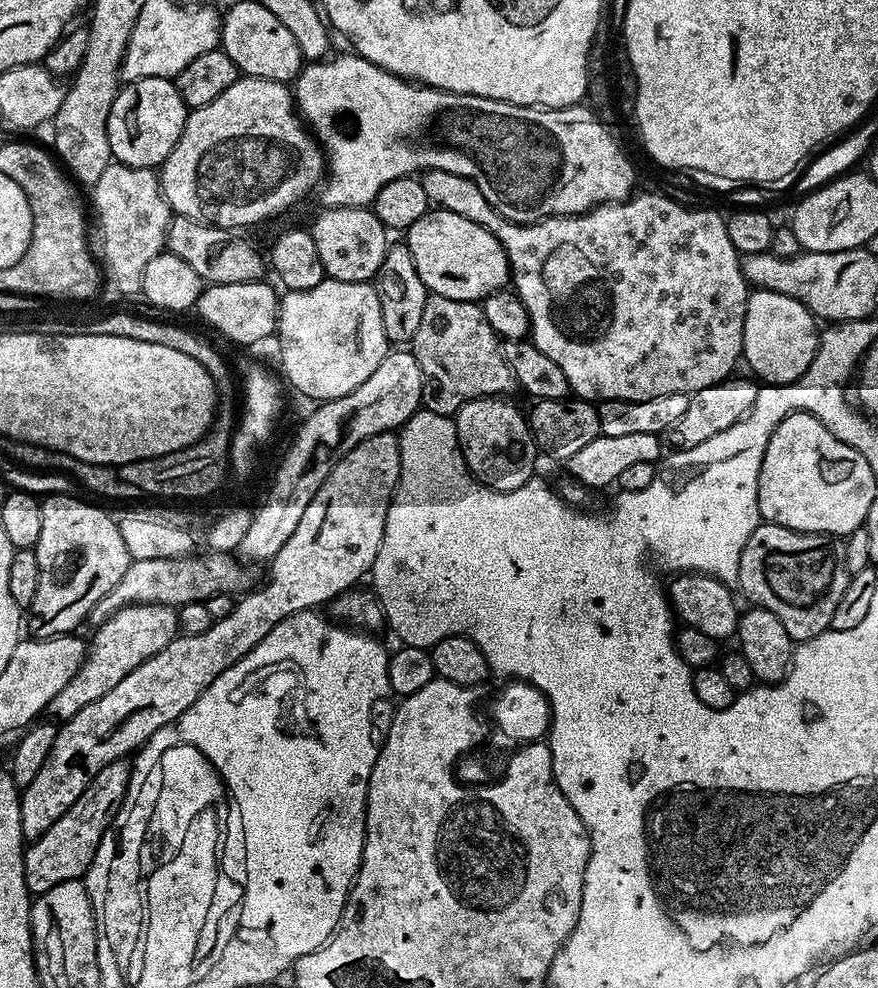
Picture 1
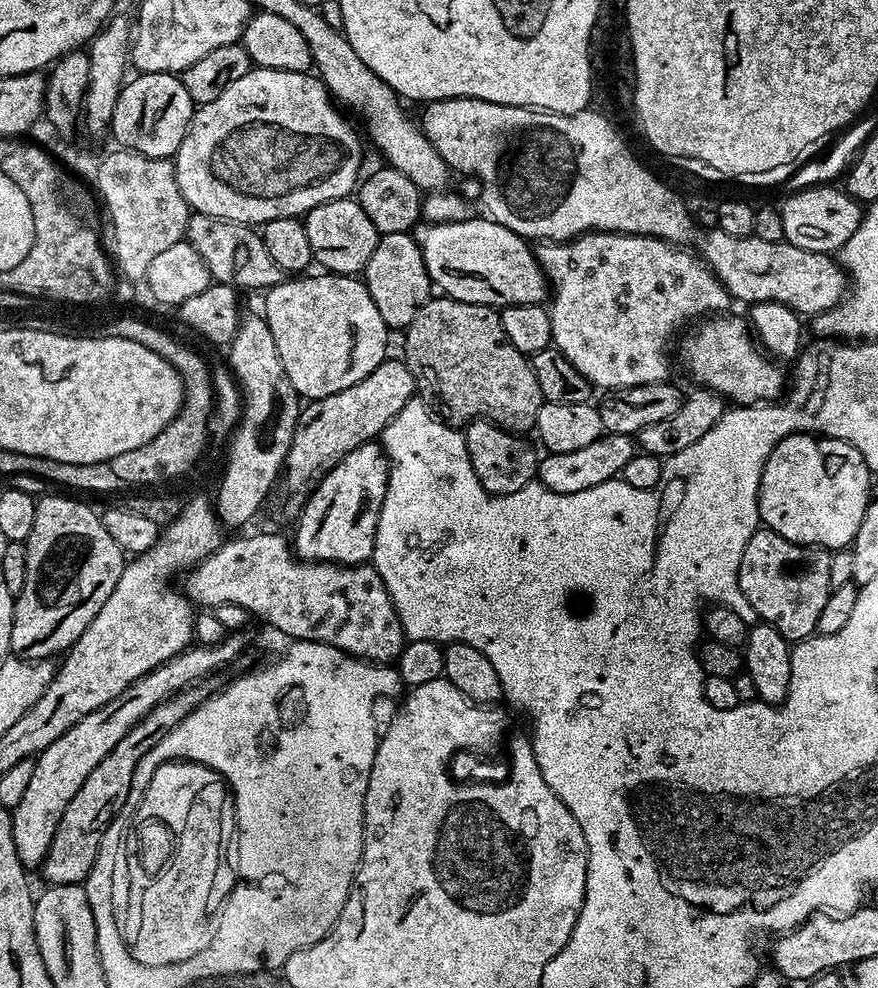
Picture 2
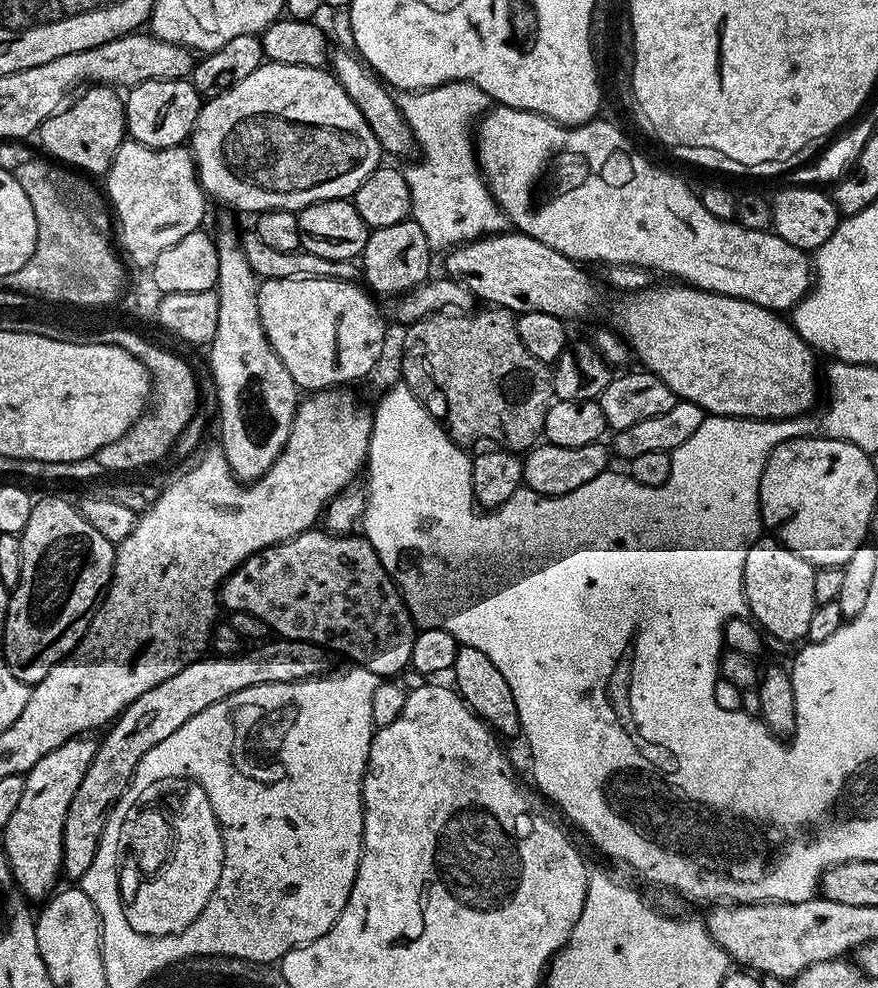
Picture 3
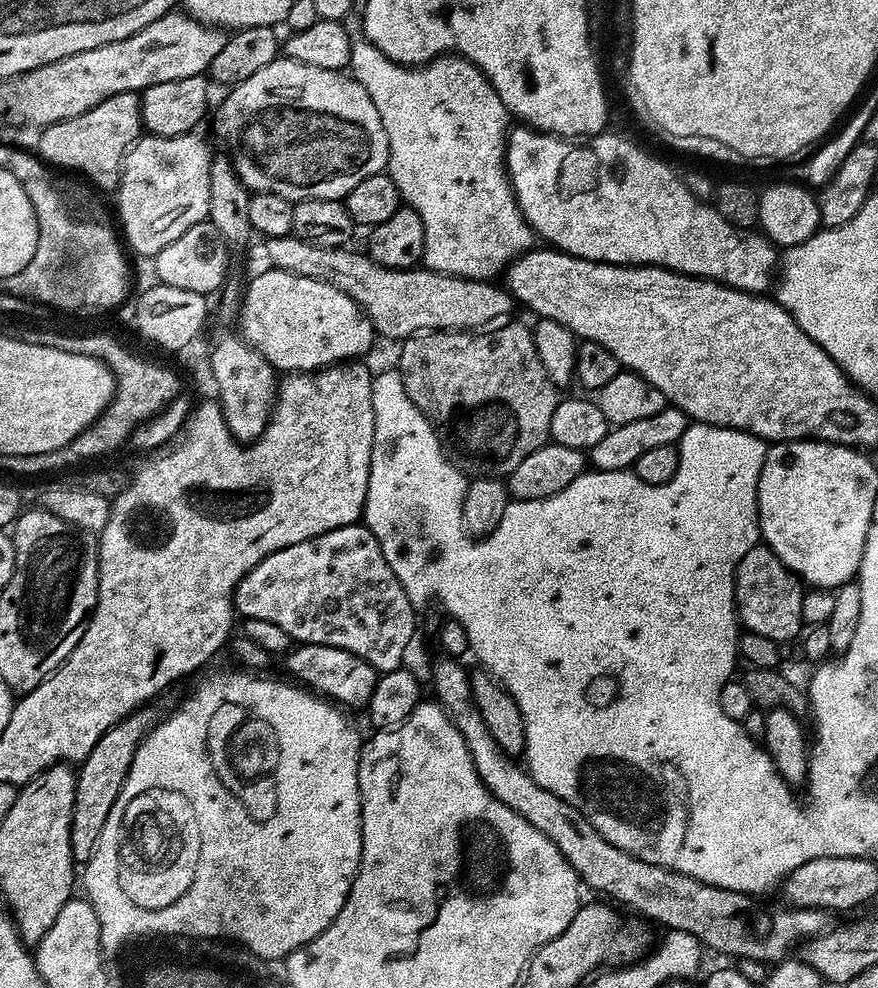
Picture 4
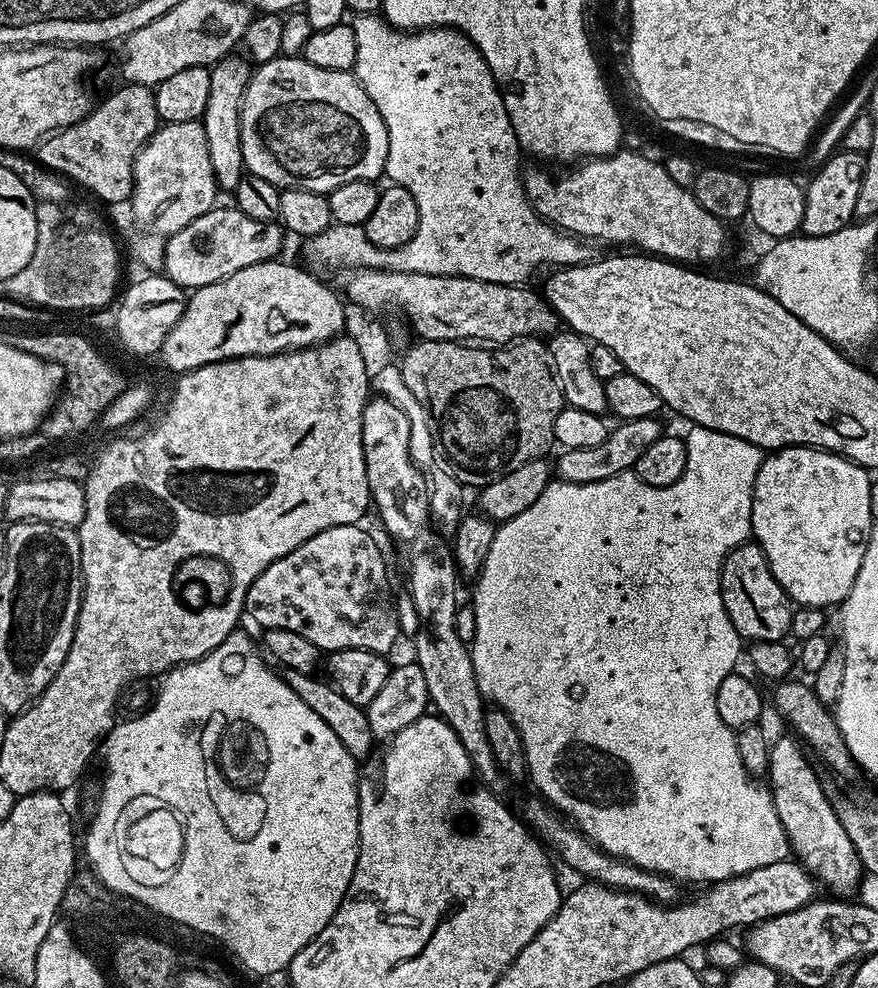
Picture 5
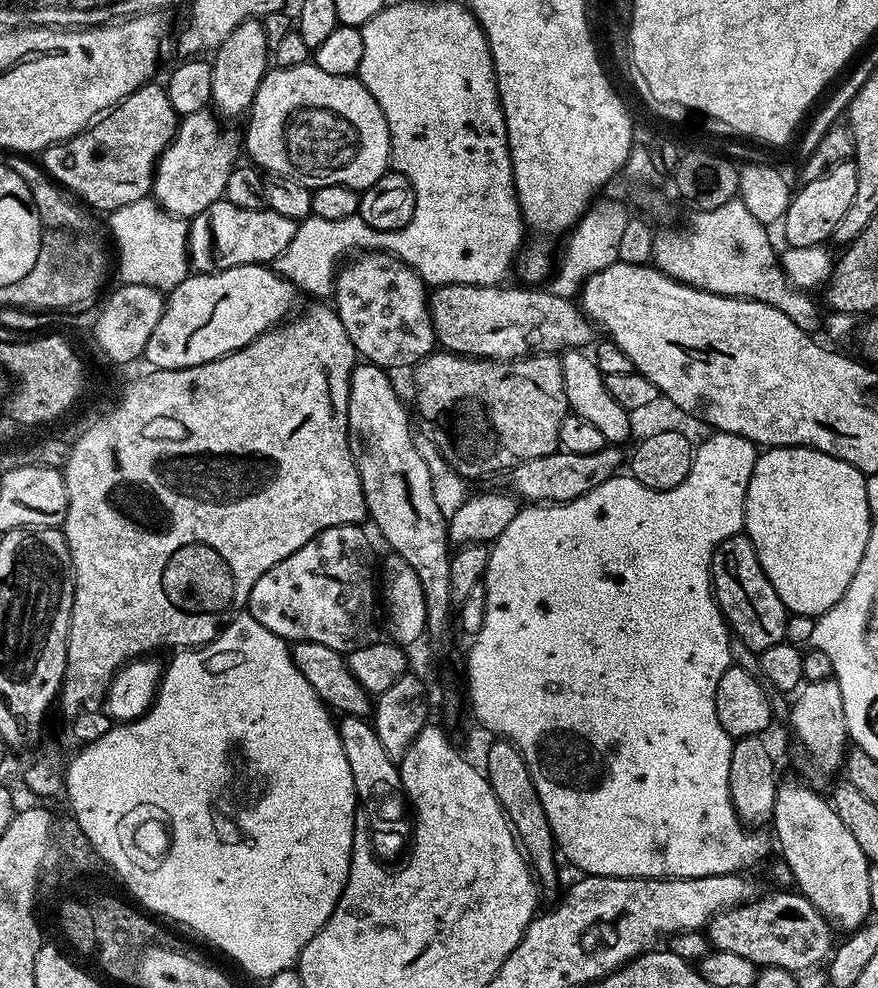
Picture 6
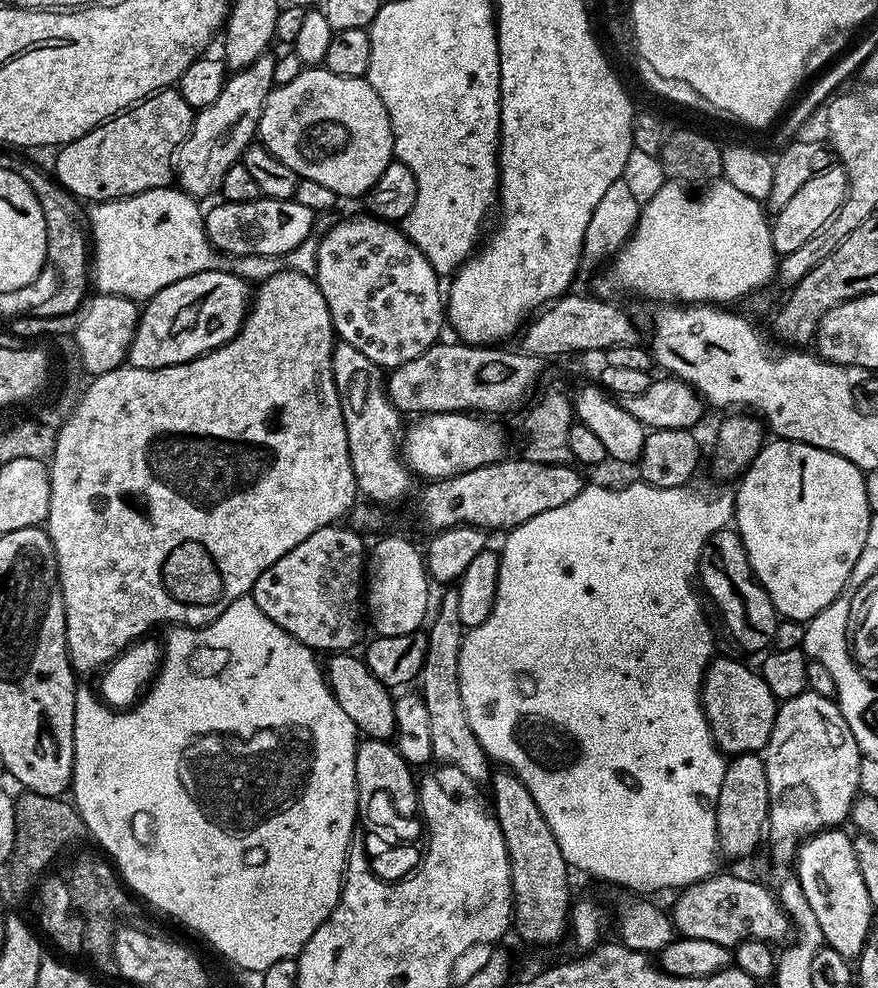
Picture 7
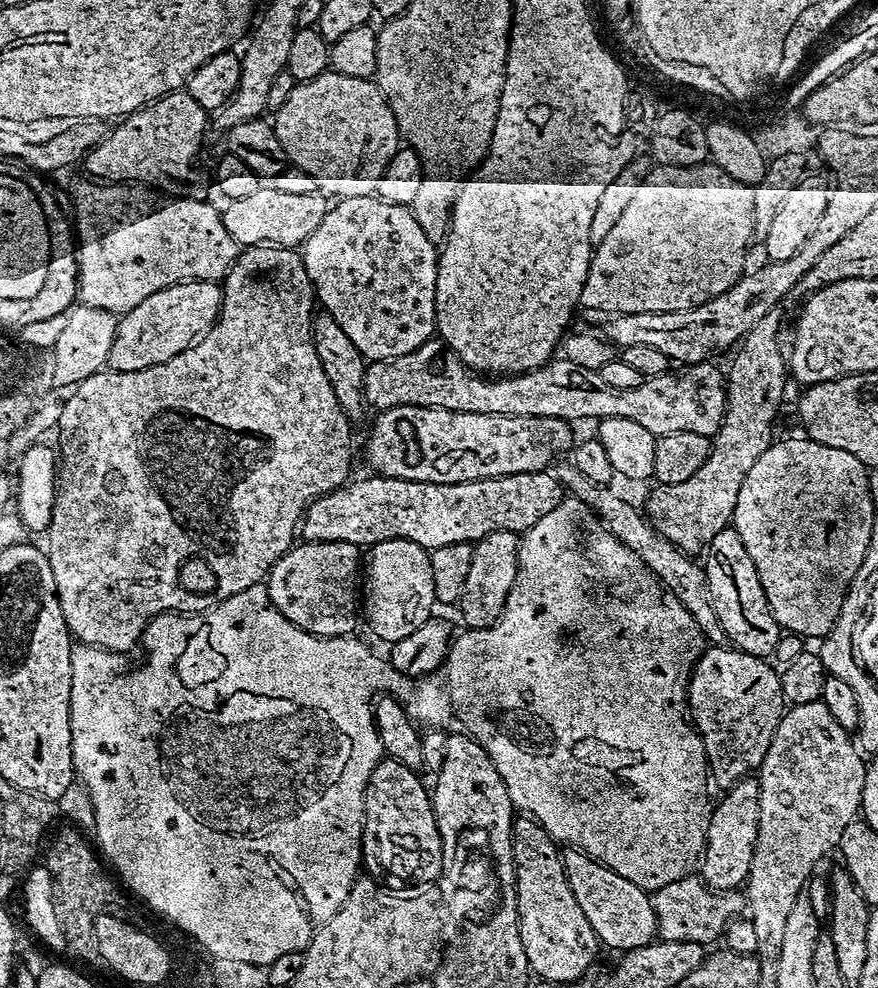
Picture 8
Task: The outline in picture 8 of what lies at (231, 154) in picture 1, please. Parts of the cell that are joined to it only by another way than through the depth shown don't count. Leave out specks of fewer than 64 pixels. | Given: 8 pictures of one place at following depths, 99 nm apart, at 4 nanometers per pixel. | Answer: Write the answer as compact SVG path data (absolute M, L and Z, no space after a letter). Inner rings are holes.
M331 70L313 80L297 83L296 88L290 90L290 98L286 98L286 102L275 109L274 116L278 142L282 142L282 150L286 150L289 165L310 174L325 193L336 198L373 195L387 163L402 144L400 128L388 100L375 83Z

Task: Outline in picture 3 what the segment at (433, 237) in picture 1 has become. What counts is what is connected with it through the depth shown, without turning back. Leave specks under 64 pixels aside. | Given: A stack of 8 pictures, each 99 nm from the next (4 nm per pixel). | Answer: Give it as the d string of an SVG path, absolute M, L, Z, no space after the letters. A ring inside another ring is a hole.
M515 230L481 237L447 253L444 268L451 279L472 292L477 301L499 306L513 314L541 312L561 318L584 316L596 304L596 284L577 261Z

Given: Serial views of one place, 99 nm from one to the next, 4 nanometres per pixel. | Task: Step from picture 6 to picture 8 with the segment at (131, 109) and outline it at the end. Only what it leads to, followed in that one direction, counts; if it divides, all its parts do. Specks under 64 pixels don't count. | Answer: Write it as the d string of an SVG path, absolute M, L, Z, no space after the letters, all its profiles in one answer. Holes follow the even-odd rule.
M187 90L168 92L162 98L147 105L141 112L132 112L116 129L105 135L104 141L88 151L82 161L89 177L100 182L135 182L152 190L159 190L173 198L182 200L208 200L210 192L210 176L200 169L196 159L200 156L200 139L208 128L209 113L205 112L194 98L190 98Z

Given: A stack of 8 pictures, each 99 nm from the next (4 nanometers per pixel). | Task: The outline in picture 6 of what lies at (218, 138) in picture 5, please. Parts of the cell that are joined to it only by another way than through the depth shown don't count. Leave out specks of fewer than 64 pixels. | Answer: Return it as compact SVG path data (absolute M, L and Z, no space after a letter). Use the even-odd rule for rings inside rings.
M254 19L242 22L242 26L234 26L234 30L230 30L227 38L214 49L210 63L212 65L211 107L215 115L225 121L236 120L240 115L241 119L251 109L254 94L258 94L258 86L270 70L270 45L263 23L259 19Z

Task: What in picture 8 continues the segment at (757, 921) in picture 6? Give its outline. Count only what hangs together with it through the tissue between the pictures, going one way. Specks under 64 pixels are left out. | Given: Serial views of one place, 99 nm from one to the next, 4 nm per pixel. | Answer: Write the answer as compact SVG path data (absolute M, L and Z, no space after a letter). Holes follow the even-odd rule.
M696 874L666 882L666 886L651 893L651 898L656 919L656 935L659 939L670 942L689 940L705 946L711 945L711 940L719 941L724 935L724 927L731 920L737 919L742 912L742 896L739 891L714 892Z

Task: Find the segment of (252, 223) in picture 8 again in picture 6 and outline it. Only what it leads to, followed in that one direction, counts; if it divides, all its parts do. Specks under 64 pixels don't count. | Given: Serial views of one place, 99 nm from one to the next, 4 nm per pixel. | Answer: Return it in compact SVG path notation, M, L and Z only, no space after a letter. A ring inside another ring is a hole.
M218 199L188 224L188 258L196 272L221 272L234 266L247 264L271 265L273 260L290 246L296 233L297 221L270 210L267 206L258 210L242 210L234 202Z

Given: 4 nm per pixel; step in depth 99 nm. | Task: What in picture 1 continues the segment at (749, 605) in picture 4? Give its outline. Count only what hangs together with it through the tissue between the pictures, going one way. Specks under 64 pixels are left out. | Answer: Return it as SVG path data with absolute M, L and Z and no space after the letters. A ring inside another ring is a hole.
M761 522L742 550L738 588L744 591L749 605L770 610L770 614L786 626L786 634L790 634L792 641L799 642L831 629L834 610L838 610L838 602L842 602L842 594L846 594L849 579L843 539L826 536L823 532L799 532L786 526Z

